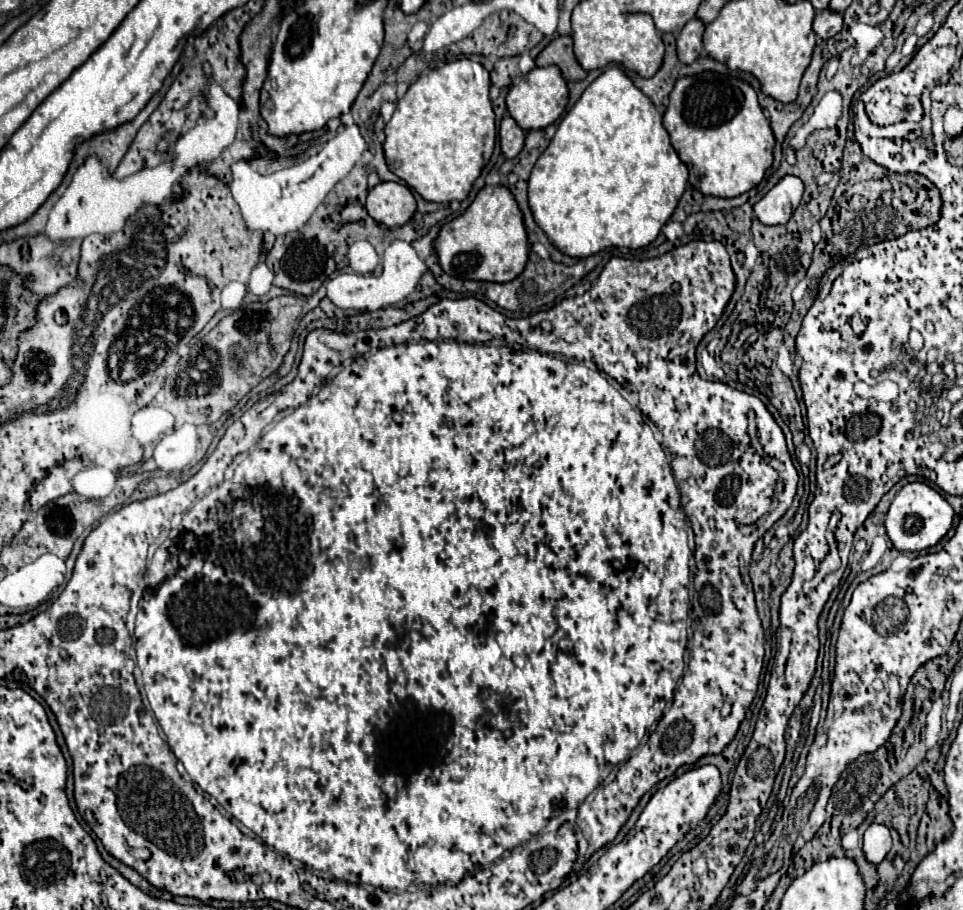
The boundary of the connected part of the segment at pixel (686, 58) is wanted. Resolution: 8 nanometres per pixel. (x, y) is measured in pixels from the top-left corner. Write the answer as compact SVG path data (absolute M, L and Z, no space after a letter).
M692 18L680 32L676 40L676 54L682 64L692 64L698 54L702 52L702 34L704 34L704 22L698 18Z

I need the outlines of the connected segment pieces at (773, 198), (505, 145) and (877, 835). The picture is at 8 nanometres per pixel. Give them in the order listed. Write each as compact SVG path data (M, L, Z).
M798 176L780 178L756 204L754 214L762 224L786 224L798 208L804 194L804 184Z
M504 116L502 124L500 124L500 148L502 148L502 156L504 158L514 158L520 154L520 150L524 148L524 130L514 122L514 118Z
M870 824L863 835L864 854L872 864L880 864L892 848L890 830L882 824Z

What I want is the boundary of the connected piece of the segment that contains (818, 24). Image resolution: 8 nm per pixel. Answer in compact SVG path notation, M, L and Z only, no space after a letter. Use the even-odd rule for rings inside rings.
M830 10L816 14L816 20L812 22L812 30L816 32L816 36L820 40L828 40L828 38L836 36L842 30L842 14L830 12Z

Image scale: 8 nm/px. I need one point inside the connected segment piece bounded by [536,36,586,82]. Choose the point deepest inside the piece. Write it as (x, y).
(559, 53)

